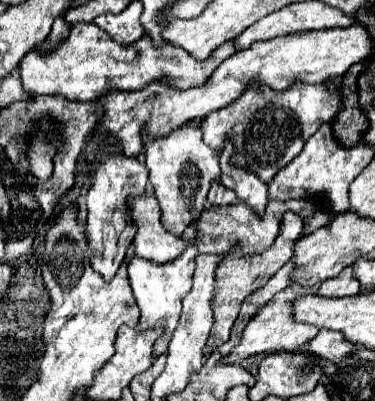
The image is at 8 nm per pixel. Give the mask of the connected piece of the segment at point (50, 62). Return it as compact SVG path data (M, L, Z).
M77 22L71 26L69 36L61 40L57 46L49 50L27 52L19 62L19 72L23 90L27 94L49 94L63 96L71 102L91 102L109 94L111 90L143 88L151 80L159 80L161 74L169 74L173 78L173 82L169 84L175 88L193 88L197 84L203 84L219 66L219 62L229 58L233 52L237 52L233 50L233 42L227 42L225 46L213 50L213 54L207 60L197 62L191 54L171 44L153 48L151 38L147 34L131 46L121 46L99 26Z

